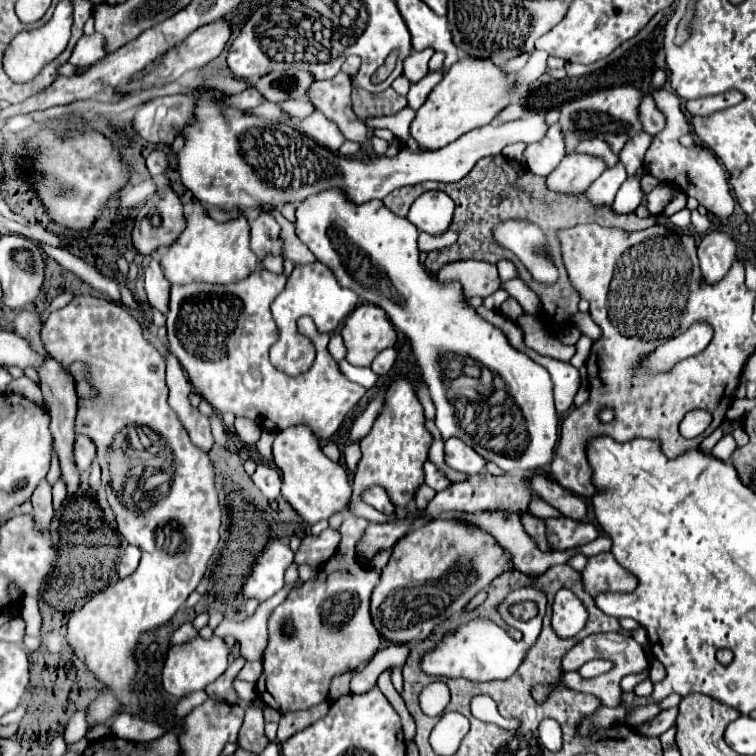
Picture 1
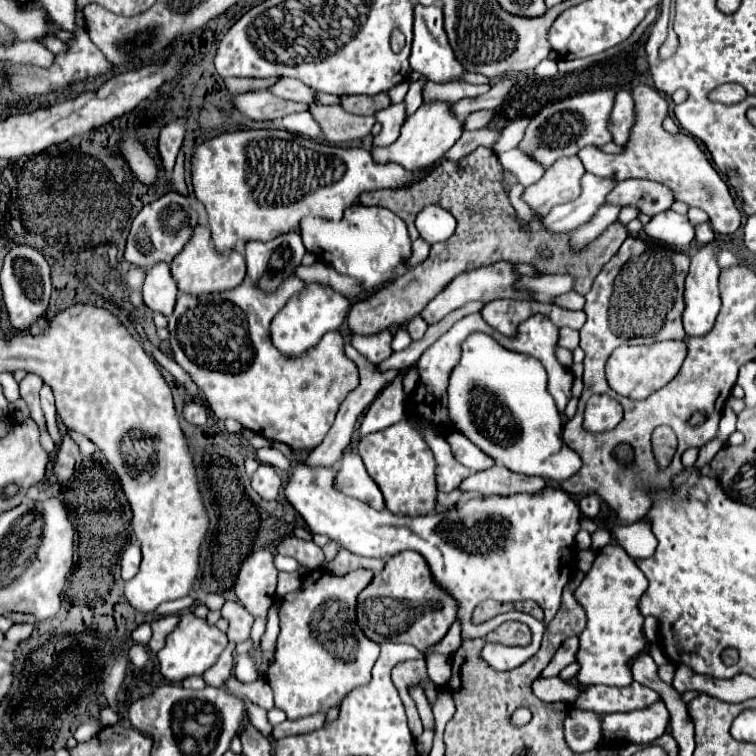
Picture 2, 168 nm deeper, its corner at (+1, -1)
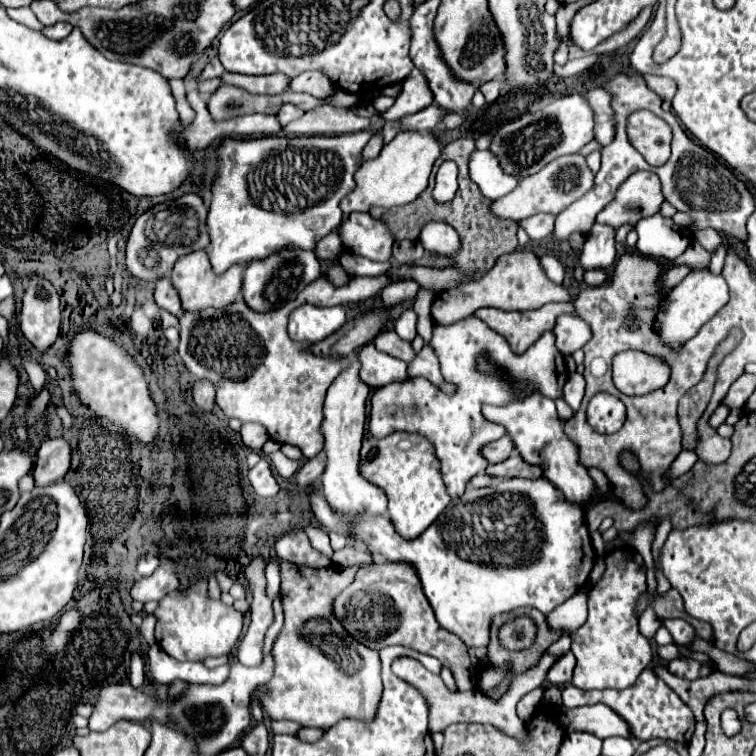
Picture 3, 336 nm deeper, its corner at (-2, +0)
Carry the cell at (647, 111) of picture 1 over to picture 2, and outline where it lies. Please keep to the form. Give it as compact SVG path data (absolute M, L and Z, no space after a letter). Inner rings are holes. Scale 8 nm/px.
M619 90L617 104L613 106L613 140L615 144L625 144L631 136L635 124L635 102L631 92Z

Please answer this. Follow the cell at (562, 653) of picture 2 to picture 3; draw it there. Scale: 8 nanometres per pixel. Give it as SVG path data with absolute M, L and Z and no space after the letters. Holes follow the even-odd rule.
M562 635L558 641L554 641L544 653L542 657L538 659L536 665L528 667L524 673L516 673L512 677L512 683L508 685L508 691L498 699L490 699L490 697L484 697L484 693L480 691L448 691L448 687L444 685L444 681L430 673L420 661L416 659L410 659L410 657L398 657L394 663L392 663L392 671L394 675L398 675L402 681L414 685L416 689L420 689L426 697L428 697L428 707L430 707L430 723L428 723L428 729L430 733L436 733L436 731L444 731L448 725L452 723L484 723L484 725L492 725L496 729L500 729L502 733L518 739L520 743L528 743L530 741L530 733L526 733L526 725L524 721L518 719L516 715L516 703L532 689L536 687L542 687L544 685L544 673L552 667L552 661L556 661L556 657L564 655L566 651L570 651L570 637L568 635Z

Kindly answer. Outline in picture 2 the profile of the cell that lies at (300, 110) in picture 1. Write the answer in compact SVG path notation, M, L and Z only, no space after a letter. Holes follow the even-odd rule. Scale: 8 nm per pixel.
M247 92L233 100L235 108L249 120L277 120L293 112L305 112L307 106L301 102L291 102L277 98L271 92Z

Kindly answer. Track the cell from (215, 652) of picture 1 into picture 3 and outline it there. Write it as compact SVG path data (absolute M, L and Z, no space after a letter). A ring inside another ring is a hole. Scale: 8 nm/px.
M200 579L186 591L168 593L154 611L156 641L176 661L202 661L202 657L228 655L242 635L244 615L220 599L208 597L208 581Z

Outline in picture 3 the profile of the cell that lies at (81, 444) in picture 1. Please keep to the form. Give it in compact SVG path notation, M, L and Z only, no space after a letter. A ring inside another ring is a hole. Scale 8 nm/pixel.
M62 437L44 441L38 449L32 467L36 487L44 487L62 479L68 469L70 469L70 445Z

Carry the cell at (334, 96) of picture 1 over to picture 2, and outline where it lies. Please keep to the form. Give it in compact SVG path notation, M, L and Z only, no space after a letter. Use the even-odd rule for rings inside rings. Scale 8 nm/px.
M281 78L281 82L277 82L277 86L271 86L271 92L279 98L285 100L295 100L295 102L305 102L305 104L317 104L315 92L303 84L301 80L293 80L293 78Z

